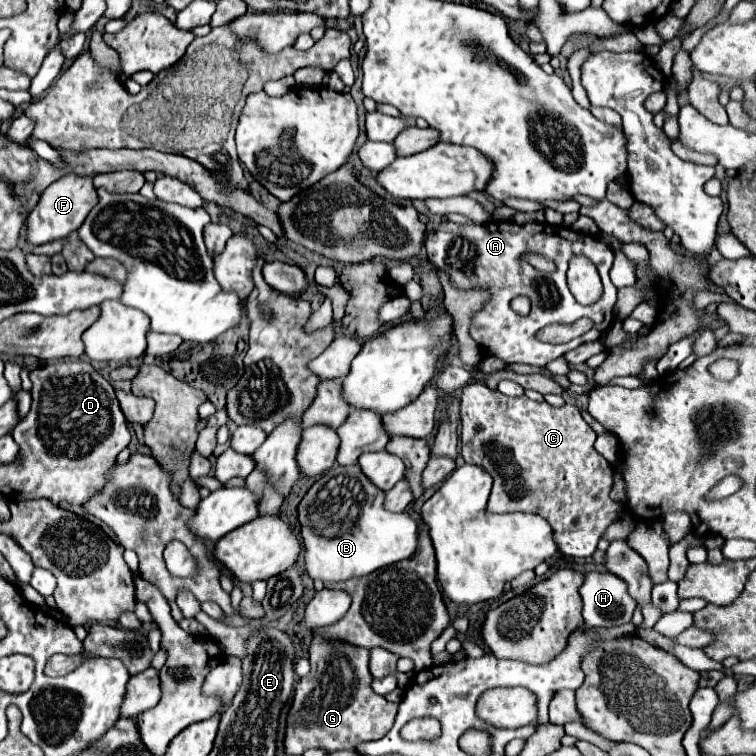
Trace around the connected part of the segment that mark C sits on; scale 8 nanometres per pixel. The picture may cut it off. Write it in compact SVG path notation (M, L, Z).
M469 382L461 390L461 454L467 464L477 464L493 476L489 510L493 512L531 512L543 516L555 534L555 542L565 556L593 556L597 542L621 512L619 502L611 500L613 466L593 448L597 434L581 418L573 404L553 408L527 396L511 398L487 388L483 382Z

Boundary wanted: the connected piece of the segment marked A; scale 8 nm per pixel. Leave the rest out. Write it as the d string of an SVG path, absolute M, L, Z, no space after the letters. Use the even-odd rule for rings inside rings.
M441 222L441 224L437 224L427 234L427 238L425 238L425 250L427 250L429 258L441 270L445 270L459 288L473 288L473 286L485 288L487 286L487 290L491 292L491 302L475 316L473 326L471 326L471 336L473 336L473 340L483 350L493 352L495 356L499 356L507 364L517 362L517 364L529 364L529 366L547 366L551 360L555 360L559 356L565 356L569 350L577 348L579 344L601 340L601 336L605 334L605 330L611 326L611 322L614 320L614 306L618 296L617 288L609 280L609 270L611 270L611 264L613 264L613 250L607 244L603 244L599 238L593 238L591 234L575 232L575 230L565 228L565 226L553 226L551 228L549 224L539 224L539 222L531 222L531 224L523 224L523 226L519 226L515 222L501 222L501 224L465 224L465 226L453 224L453 222ZM527 254L545 256L557 268L553 272L541 272L541 270L533 268L525 260ZM571 256L587 256L597 266L599 276L603 280L603 296L595 304L581 306L571 296L571 292L567 288L567 280L565 280L565 272L567 272L567 264L569 264ZM517 296L527 296L531 300L531 312L527 316L521 316L521 314L517 314L511 308L511 300L517 298ZM581 316L587 316L587 318L593 320L593 328L587 334L583 334L581 338L575 338L573 342L567 342L567 344L561 344L561 346L547 344L547 342L543 342L543 340L537 338L537 332L543 326L549 326L549 324L573 324Z

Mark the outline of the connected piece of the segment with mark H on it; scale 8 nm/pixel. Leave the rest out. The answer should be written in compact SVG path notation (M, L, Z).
M589 572L585 576L585 582L581 586L581 598L583 598L583 620L589 628L611 628L629 624L633 610L637 606L635 598L627 592L627 584L617 578L611 572Z

